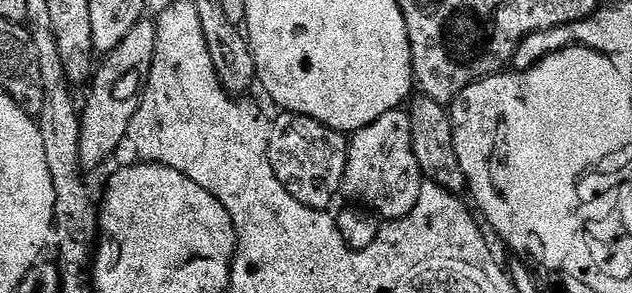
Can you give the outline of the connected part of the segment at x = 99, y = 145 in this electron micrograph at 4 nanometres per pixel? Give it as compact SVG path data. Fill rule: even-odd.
M144 20L129 31L129 36L125 36L113 52L106 54L100 66L98 63L89 82L91 91L87 94L87 103L81 106L81 164L84 171L97 169L106 158L114 156L115 149L122 142L124 145L139 101L143 98L143 90L147 87L156 48L155 22Z

